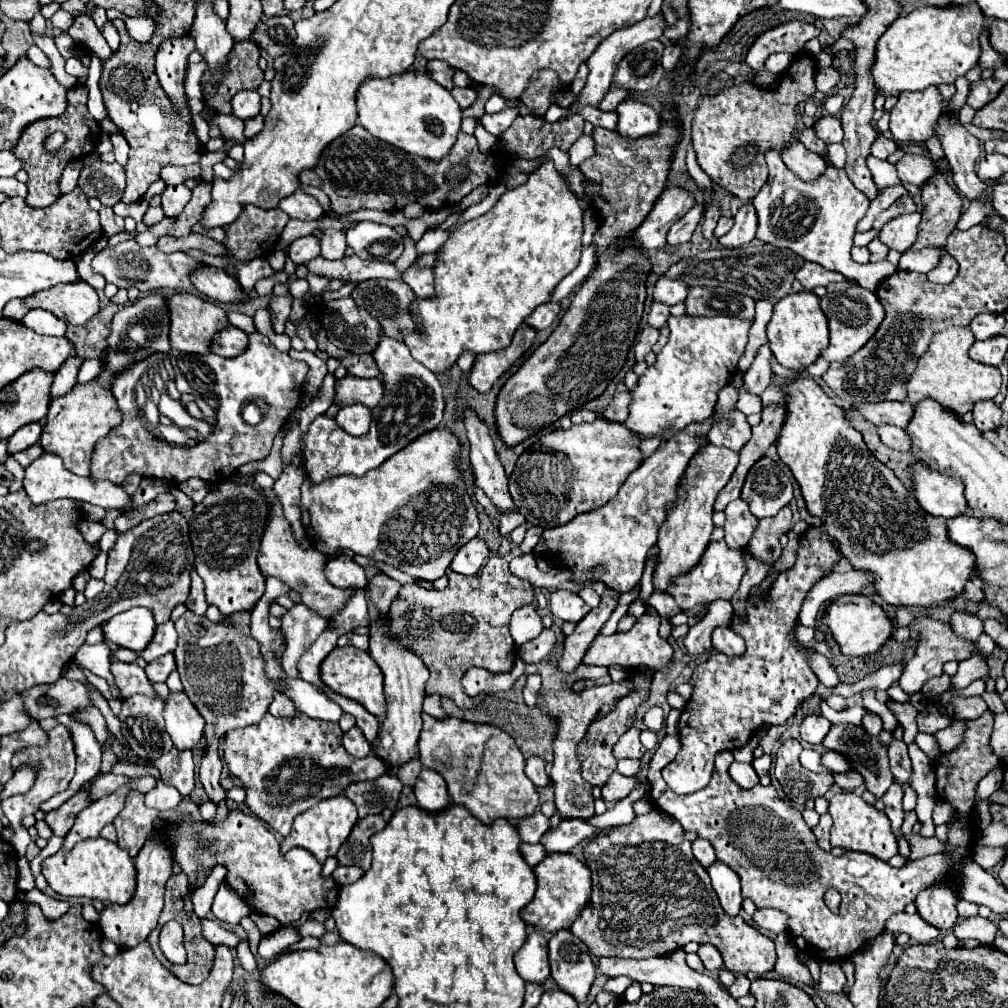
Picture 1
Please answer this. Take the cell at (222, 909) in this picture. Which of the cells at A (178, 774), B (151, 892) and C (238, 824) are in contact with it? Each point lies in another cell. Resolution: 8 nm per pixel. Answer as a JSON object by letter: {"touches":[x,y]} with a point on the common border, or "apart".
{"A":"apart","B":"apart","C":{"touches":[238,896]}}

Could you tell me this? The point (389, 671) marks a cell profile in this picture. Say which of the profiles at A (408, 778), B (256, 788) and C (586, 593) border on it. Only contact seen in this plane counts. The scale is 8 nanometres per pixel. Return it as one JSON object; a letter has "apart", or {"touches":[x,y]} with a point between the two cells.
{"A":{"touches":[405,762]},"B":{"touches":[383,761]},"C":"apart"}

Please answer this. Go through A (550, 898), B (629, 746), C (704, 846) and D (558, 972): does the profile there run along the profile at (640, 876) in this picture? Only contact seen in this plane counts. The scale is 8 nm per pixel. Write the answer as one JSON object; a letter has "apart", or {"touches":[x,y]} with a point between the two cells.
{"A":{"touches":[590,896]},"B":"apart","C":{"touches":[695,856]},"D":{"touches":[583,942]}}

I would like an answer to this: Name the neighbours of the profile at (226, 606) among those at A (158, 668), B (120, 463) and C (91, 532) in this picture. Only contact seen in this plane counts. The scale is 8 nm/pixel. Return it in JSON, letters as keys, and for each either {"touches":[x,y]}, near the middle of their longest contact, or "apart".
{"A":"apart","B":{"touches":[223,481]},"C":"apart"}

